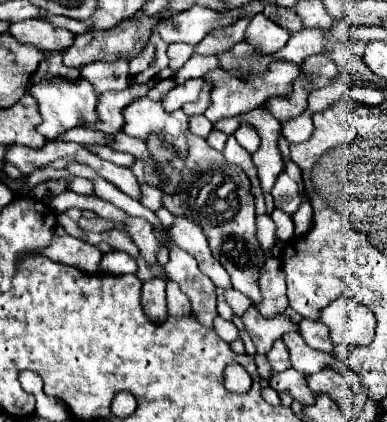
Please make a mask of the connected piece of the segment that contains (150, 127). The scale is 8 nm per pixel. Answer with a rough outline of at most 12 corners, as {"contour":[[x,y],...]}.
{"contour":[[140,97],[124,107],[124,133],[158,133],[186,153],[188,117]]}

